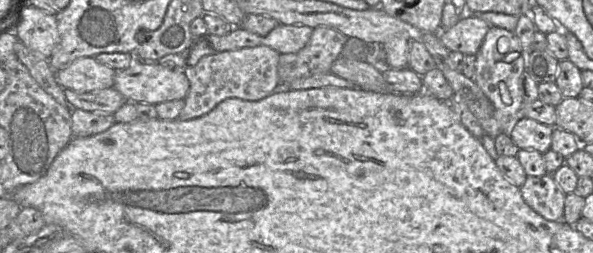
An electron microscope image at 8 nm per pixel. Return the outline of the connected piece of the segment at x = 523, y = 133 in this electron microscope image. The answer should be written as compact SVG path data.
M519 116L507 131L519 149L544 154L551 149L553 128L534 119Z

